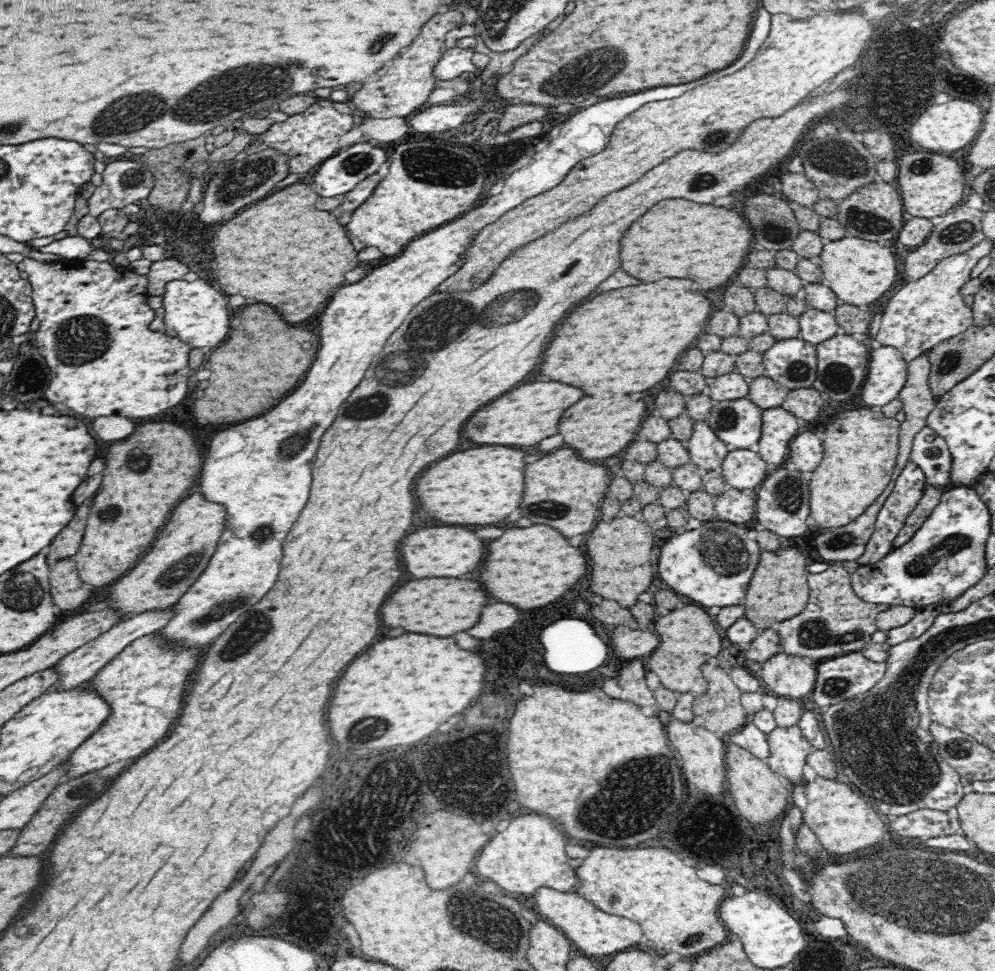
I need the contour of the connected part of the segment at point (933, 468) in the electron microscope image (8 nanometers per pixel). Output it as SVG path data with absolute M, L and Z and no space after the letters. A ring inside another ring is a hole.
M926 425L915 434L911 460L924 472L928 484L951 488L951 456L945 440Z

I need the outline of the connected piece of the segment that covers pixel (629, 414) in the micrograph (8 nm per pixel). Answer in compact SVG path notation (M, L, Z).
M630 396L606 398L602 402L592 402L592 398L582 398L578 404L568 408L558 424L558 434L570 448L578 450L584 460L607 459L616 455L635 440L636 430L640 428L646 414L646 404L642 400L630 400Z

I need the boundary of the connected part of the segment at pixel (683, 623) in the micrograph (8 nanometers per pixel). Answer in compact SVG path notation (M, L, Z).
M688 604L682 610L672 610L668 616L660 616L654 624L660 644L648 656L642 658L646 670L658 674L661 684L678 693L690 692L700 695L706 692L707 684L701 668L708 658L720 652L721 635L712 618L698 605Z

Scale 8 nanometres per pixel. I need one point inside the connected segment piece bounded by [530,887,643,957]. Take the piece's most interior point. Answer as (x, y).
(596, 933)

